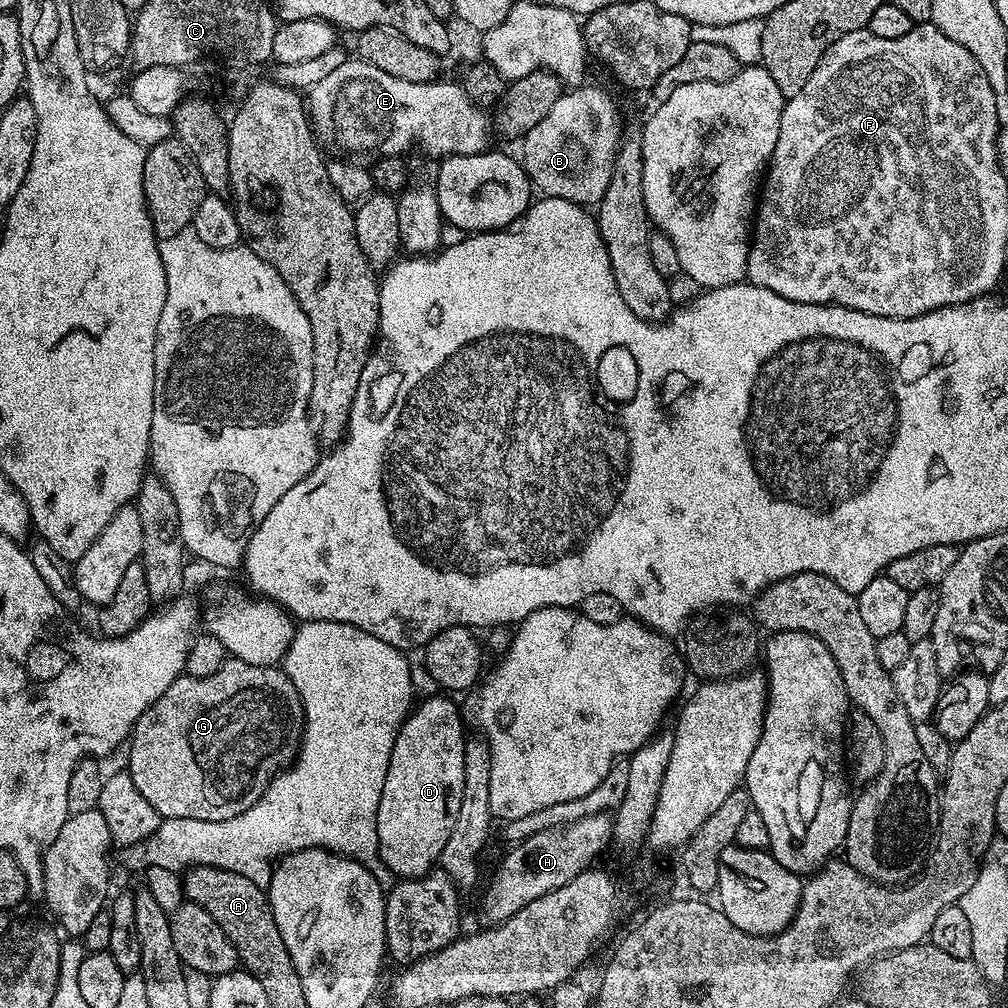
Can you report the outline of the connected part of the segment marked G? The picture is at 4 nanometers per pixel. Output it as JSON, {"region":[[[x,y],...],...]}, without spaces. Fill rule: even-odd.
{"region":[[[229,658],[225,660],[222,670],[218,670],[218,674],[210,674],[210,678],[194,678],[187,674],[179,676],[170,686],[170,690],[166,690],[166,694],[162,694],[162,698],[158,698],[158,702],[154,702],[151,708],[145,710],[142,718],[138,718],[138,722],[133,726],[131,737],[126,744],[126,749],[128,748],[126,771],[134,780],[134,786],[137,787],[138,792],[146,798],[147,802],[150,802],[150,806],[163,819],[222,822],[250,810],[250,806],[254,806],[254,802],[258,802],[258,798],[262,798],[262,794],[268,788],[268,783],[276,777],[277,772],[285,766],[291,765],[295,760],[296,754],[300,750],[300,738],[303,735],[304,707],[294,682],[290,682],[287,674],[276,666],[259,668],[250,666],[250,662]]]}

